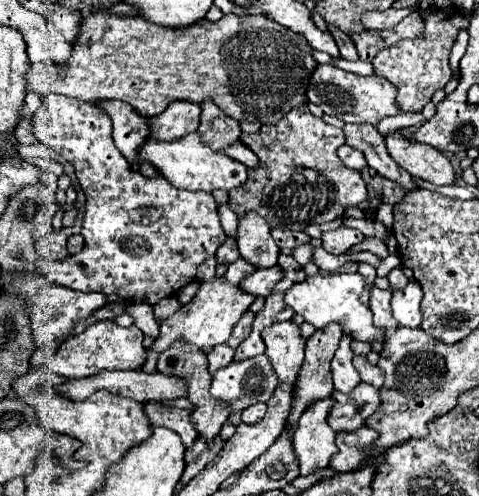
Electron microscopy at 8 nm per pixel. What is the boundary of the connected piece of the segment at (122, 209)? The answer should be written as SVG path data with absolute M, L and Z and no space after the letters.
M48 95L32 115L32 133L40 143L48 145L74 165L76 177L86 193L86 217L82 227L82 237L86 241L84 249L62 263L40 261L40 273L58 285L84 293L116 293L124 301L136 299L136 303L156 305L164 297L172 297L184 285L192 283L198 265L212 257L224 243L226 233L220 225L214 197L206 191L178 189L162 175L144 177L132 171L126 157L114 145L112 121L100 107L64 95Z

